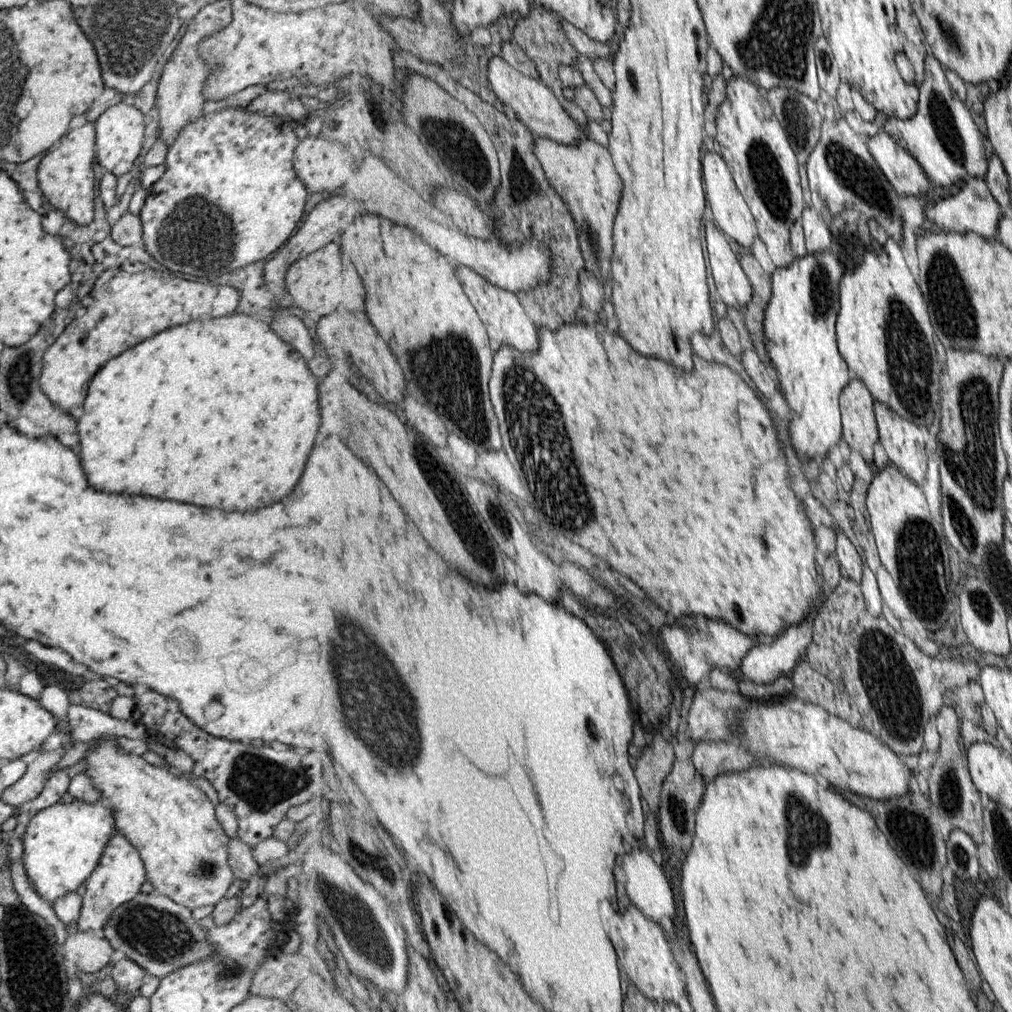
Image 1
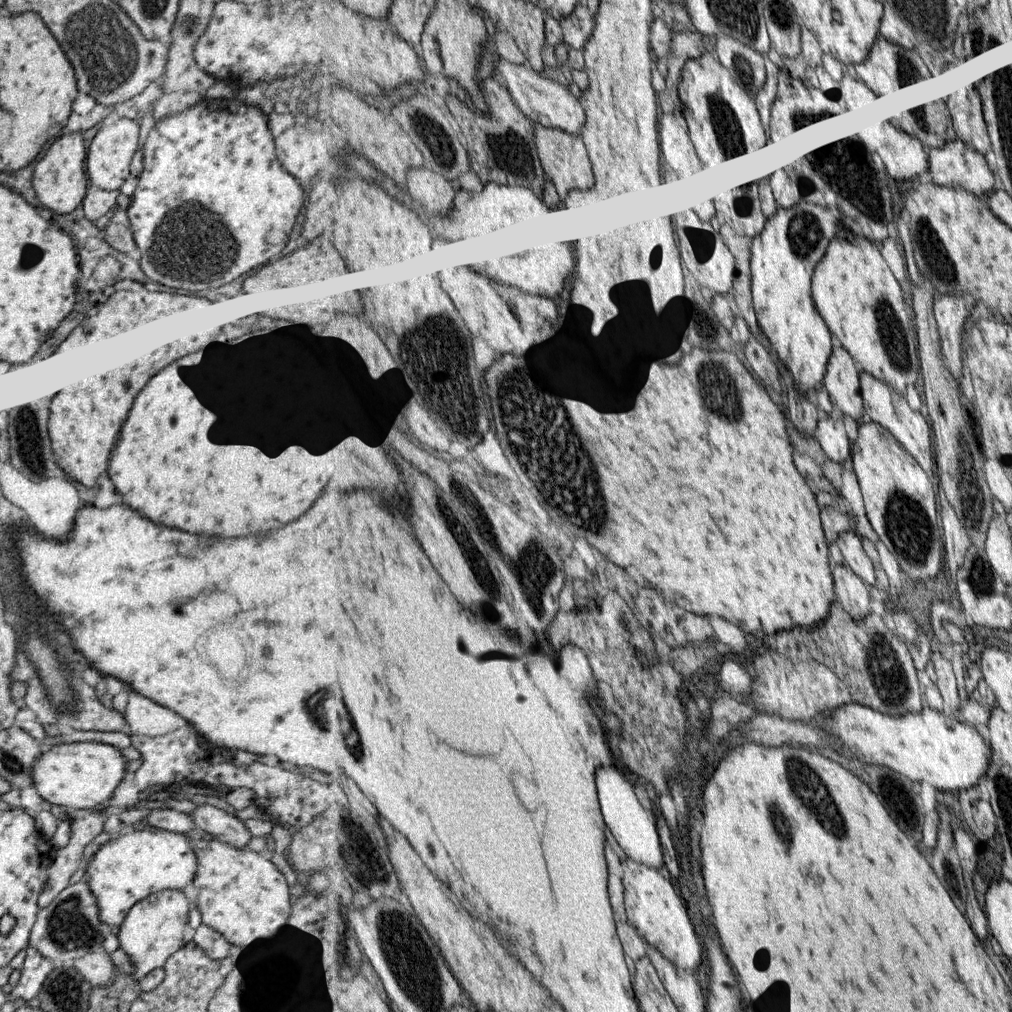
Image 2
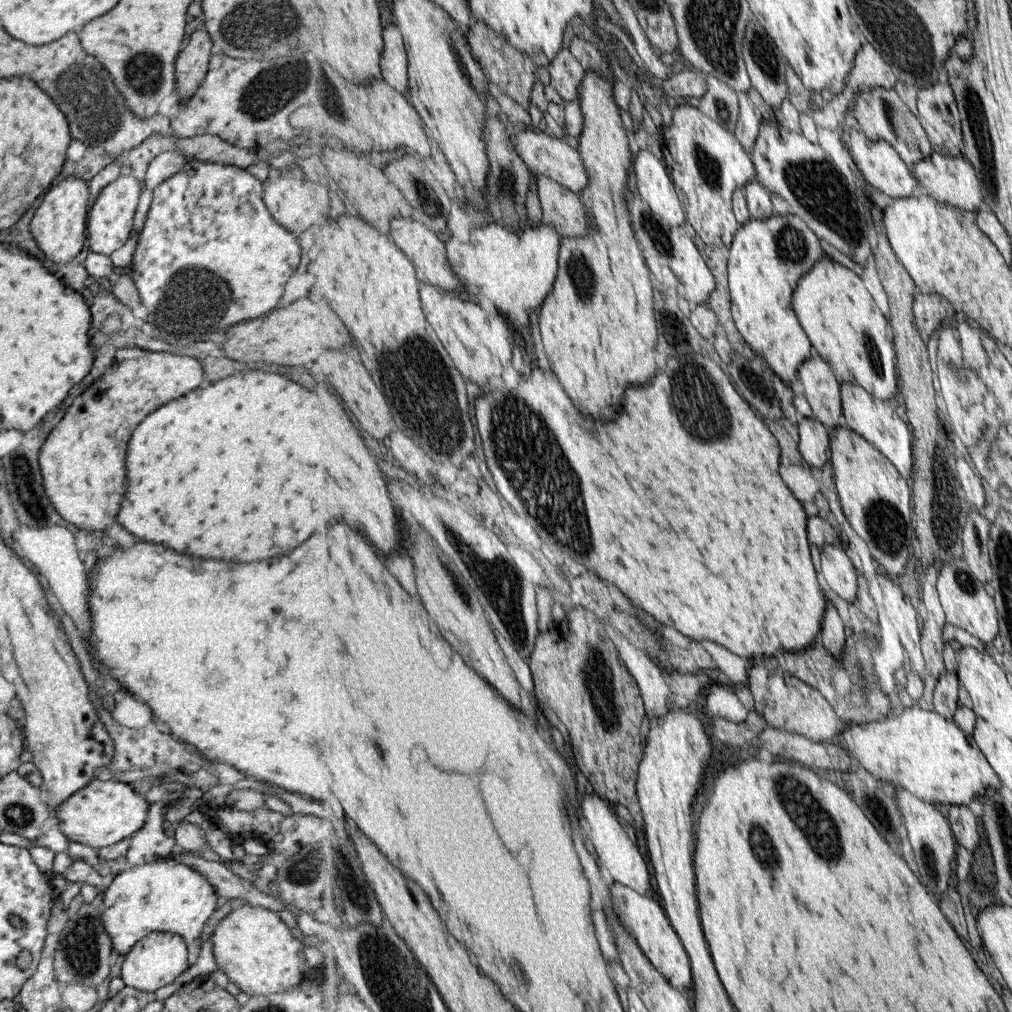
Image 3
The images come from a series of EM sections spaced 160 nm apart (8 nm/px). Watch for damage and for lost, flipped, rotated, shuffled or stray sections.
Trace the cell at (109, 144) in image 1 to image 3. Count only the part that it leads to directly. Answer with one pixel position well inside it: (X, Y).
(109, 218)

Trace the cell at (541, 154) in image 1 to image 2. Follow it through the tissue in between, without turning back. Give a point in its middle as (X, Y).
(568, 164)

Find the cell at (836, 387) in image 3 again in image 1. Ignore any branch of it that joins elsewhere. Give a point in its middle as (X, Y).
(859, 406)

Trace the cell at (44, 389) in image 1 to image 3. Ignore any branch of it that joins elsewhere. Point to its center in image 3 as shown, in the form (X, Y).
(82, 463)

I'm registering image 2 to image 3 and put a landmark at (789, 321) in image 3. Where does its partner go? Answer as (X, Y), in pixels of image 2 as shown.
(805, 294)

